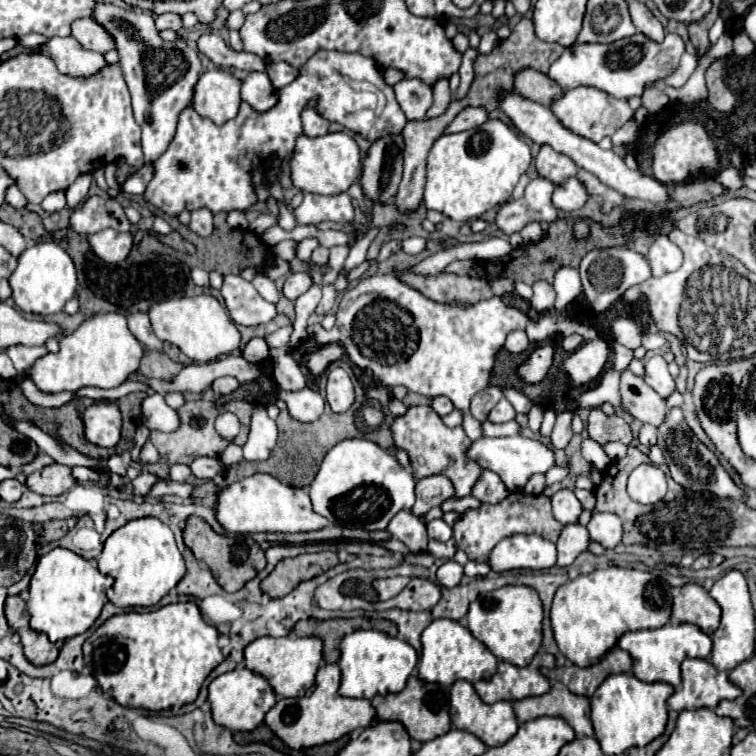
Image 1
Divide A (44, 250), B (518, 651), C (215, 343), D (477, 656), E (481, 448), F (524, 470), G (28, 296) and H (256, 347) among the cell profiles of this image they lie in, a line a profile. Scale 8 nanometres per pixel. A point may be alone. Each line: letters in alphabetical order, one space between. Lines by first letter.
A G
B
C
D
E F
H

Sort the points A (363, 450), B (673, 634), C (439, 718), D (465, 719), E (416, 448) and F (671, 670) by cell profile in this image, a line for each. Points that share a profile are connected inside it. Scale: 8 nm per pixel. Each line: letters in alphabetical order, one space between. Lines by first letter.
A
B F
C
D
E

